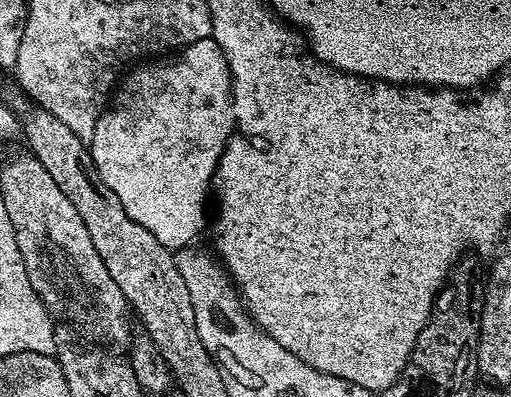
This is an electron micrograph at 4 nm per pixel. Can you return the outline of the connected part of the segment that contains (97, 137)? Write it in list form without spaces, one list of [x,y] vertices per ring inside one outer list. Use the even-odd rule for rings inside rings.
[[[208,37],[204,40],[196,40],[196,44],[182,47],[173,57],[166,56],[161,60],[146,60],[135,65],[117,83],[112,94],[112,101],[96,120],[96,128],[93,136],[88,139],[88,145],[100,180],[104,180],[104,184],[108,184],[108,188],[112,188],[112,192],[116,192],[116,200],[120,200],[120,204],[124,204],[124,212],[128,212],[128,216],[132,216],[132,220],[136,224],[140,224],[140,228],[148,228],[148,232],[152,232],[152,236],[156,236],[156,240],[160,240],[160,244],[164,244],[172,252],[177,252],[193,243],[190,241],[201,232],[202,225],[206,222],[206,197],[211,197],[212,179],[218,171],[218,161],[226,150],[228,140],[235,129],[234,104],[230,97],[230,69],[221,48],[215,44],[213,37]]]

